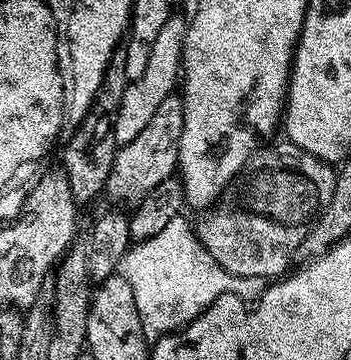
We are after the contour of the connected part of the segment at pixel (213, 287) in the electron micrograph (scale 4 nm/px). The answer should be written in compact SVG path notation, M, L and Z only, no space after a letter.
M184 215L171 218L171 222L159 234L149 237L141 243L134 243L129 253L121 259L119 275L127 278L131 290L135 293L135 306L139 306L139 318L143 322L143 334L150 342L156 342L162 336L168 336L186 328L192 320L199 318L224 292L233 292L242 298L256 297L262 291L263 282L254 276L233 276L199 242L191 224L185 221Z

